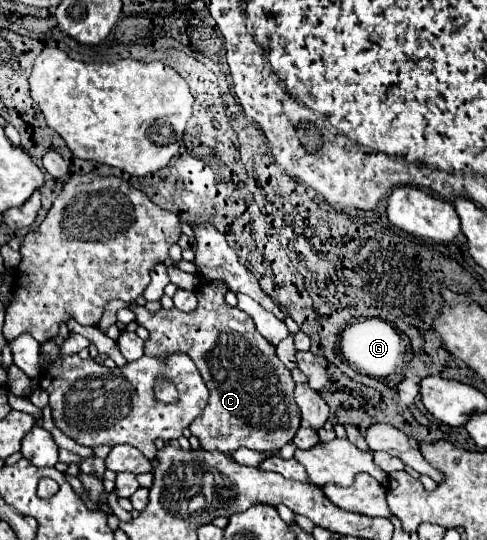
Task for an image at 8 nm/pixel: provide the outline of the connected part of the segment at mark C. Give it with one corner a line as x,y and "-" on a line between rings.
203,283
197,287
197,299
199,305
191,313
181,313
179,309
171,311
157,311
151,313
141,305
129,305
129,309
135,313
137,323
143,325
151,335
145,341
145,355
163,355
169,351
185,351
197,369
201,371
201,377
209,389
209,401
203,411
191,425
191,433
199,439
201,447
207,451
223,451
231,453
239,447
255,449
255,451
279,451
285,443
293,439
297,429
301,427
301,415
299,407
293,401
293,389
295,381
289,373
289,369
279,361
275,355
275,347
255,329
253,319
245,315
245,311
237,307
229,307
225,303
225,283

